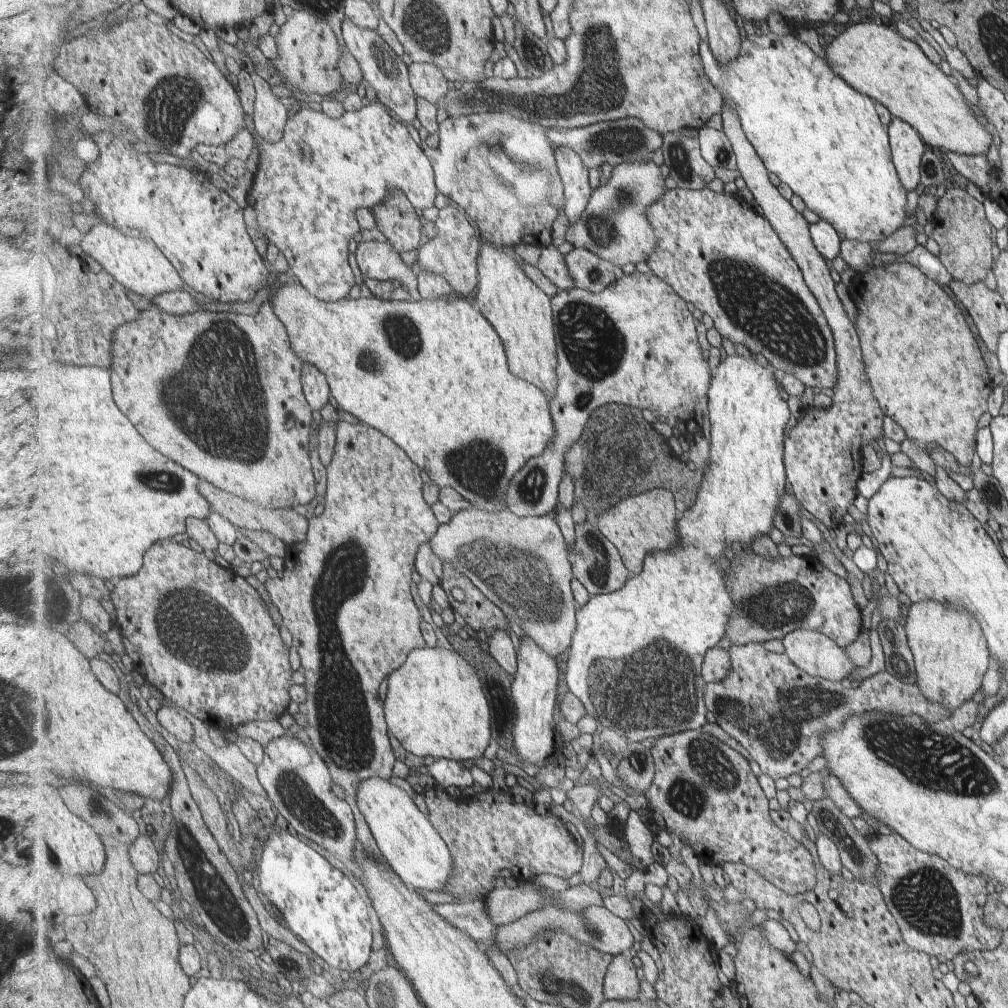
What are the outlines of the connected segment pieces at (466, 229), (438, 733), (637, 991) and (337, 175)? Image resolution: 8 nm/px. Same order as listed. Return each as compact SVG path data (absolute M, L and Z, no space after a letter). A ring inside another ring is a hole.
M449 205L439 212L437 219L439 234L436 240L427 241L421 248L417 271L432 272L444 276L453 286L457 295L469 297L480 286L480 252L484 246L481 230L470 218L468 211L459 206Z
M439 647L416 649L411 654L411 657L408 658L406 664L396 674L392 674L388 680L389 692L385 704L390 732L401 742L406 750L416 756L422 756L422 758L433 756L435 759L452 758L452 760L460 760L460 762L463 760L464 762L466 760L476 760L476 758L480 758L486 754L486 750L488 750L488 746L490 746L490 742L494 738L494 734L492 734L492 710L490 710L490 702L488 702L488 696L484 694L484 686L482 686L482 680L478 676L478 670L462 654L458 654L456 649L448 650L448 648Z
M629 954L614 957L605 982L607 1001L636 1001L642 997L638 970Z
M376 100L373 104L365 103L364 107L355 112L345 112L344 116L340 118L332 118L328 116L326 112L322 110L314 110L310 108L302 108L298 114L288 121L288 128L286 128L286 134L280 142L266 142L262 140L262 156L259 160L259 167L257 168L256 175L248 180L248 185L245 188L249 189L249 198L251 206L257 211L257 220L260 223L263 232L267 235L267 238L271 242L274 242L284 254L286 258L290 260L291 270L299 278L299 280L312 292L316 294L318 298L326 300L326 302L338 302L348 298L348 294L354 290L356 286L356 276L354 276L354 270L350 266L350 244L354 240L354 236L360 234L362 230L362 224L358 218L358 210L360 208L373 209L382 204L388 199L388 194L394 192L394 190L404 190L406 196L412 200L414 206L420 211L428 208L436 207L436 198L438 198L438 186L436 186L436 174L434 174L434 166L430 162L430 156L424 152L422 144L418 144L414 139L414 136L410 134L408 126L404 124L400 118L394 113L388 112L387 106L380 100Z

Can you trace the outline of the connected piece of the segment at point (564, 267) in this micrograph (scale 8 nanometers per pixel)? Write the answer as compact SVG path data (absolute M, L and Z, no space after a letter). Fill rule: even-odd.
M552 243L550 246L543 247L538 263L540 270L560 288L563 290L570 290L576 287L572 270L568 266L566 255L558 250L558 246Z

